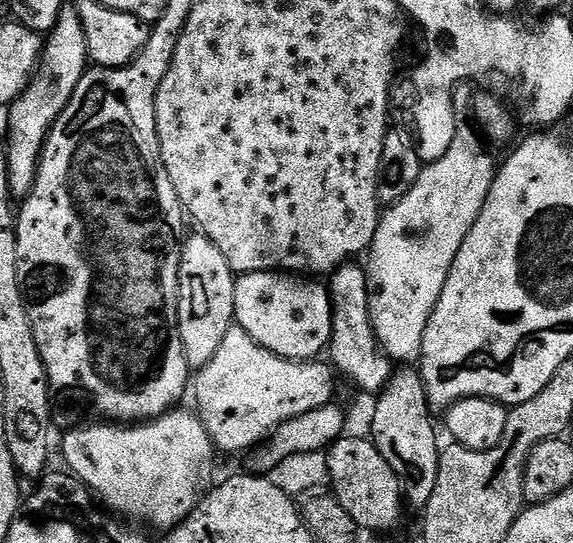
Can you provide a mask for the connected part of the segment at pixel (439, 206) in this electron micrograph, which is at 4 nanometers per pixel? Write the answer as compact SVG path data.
M457 125L450 148L446 148L446 156L437 162L427 163L418 176L418 184L414 184L402 200L391 203L381 213L372 249L366 255L370 320L374 324L380 349L396 364L412 364L419 359L422 336L426 336L426 324L430 324L438 296L442 296L442 288L446 288L446 276L450 276L458 248L462 248L462 240L466 240L470 228L474 228L474 220L478 220L490 196L492 181L496 178L498 162L484 147L485 139L481 131L472 126Z

